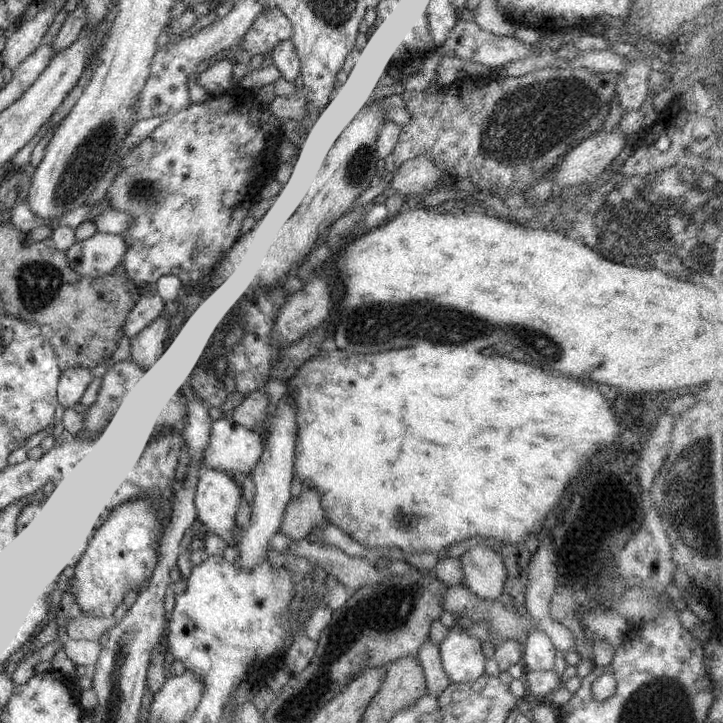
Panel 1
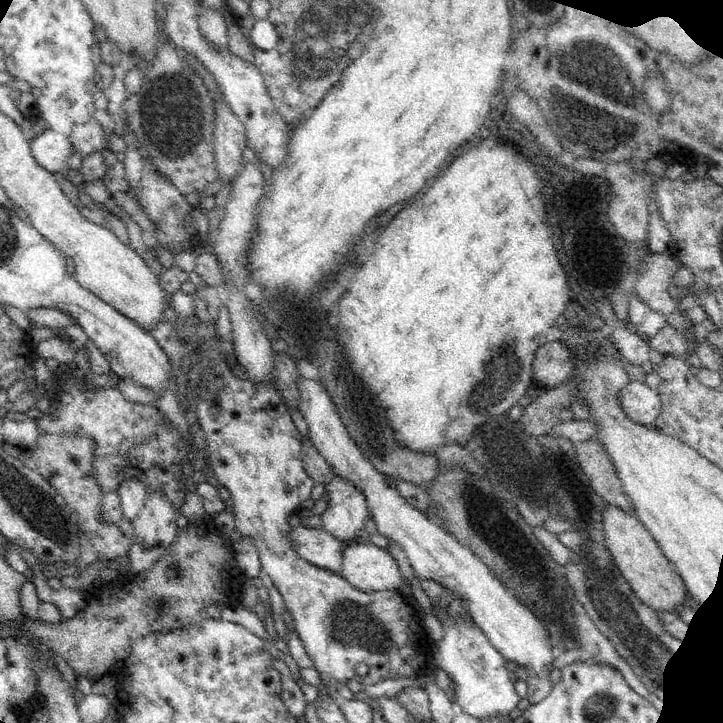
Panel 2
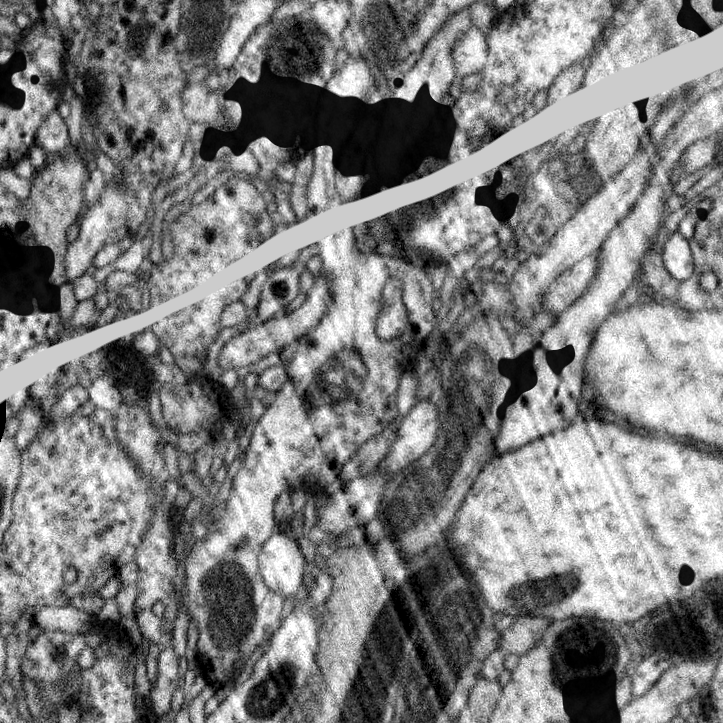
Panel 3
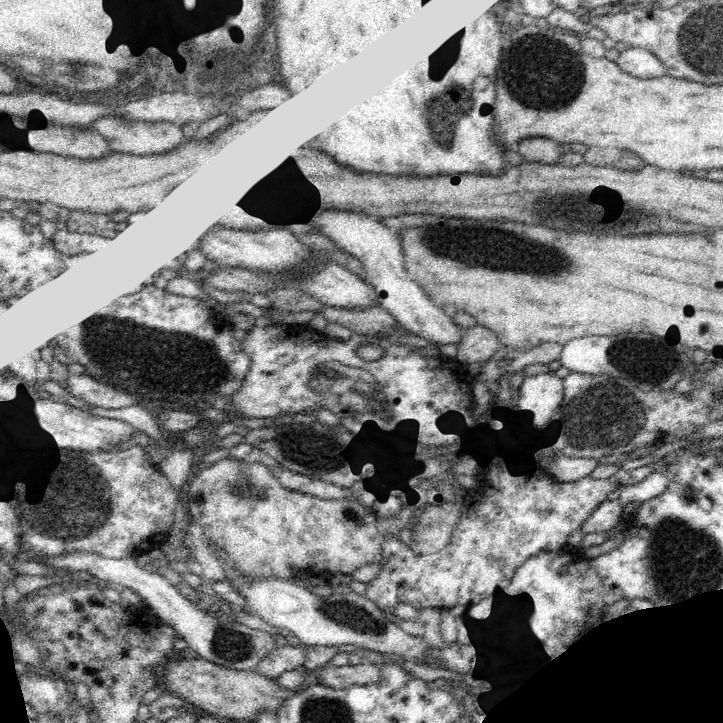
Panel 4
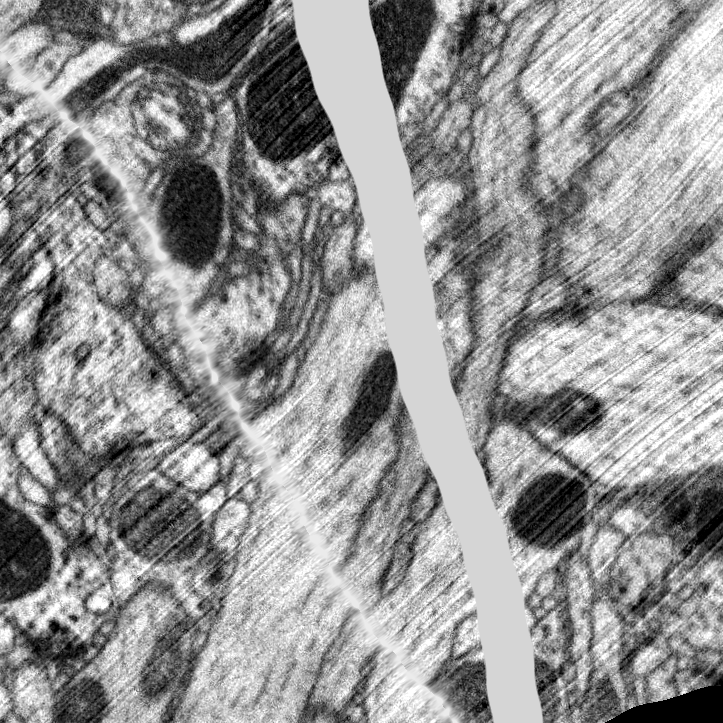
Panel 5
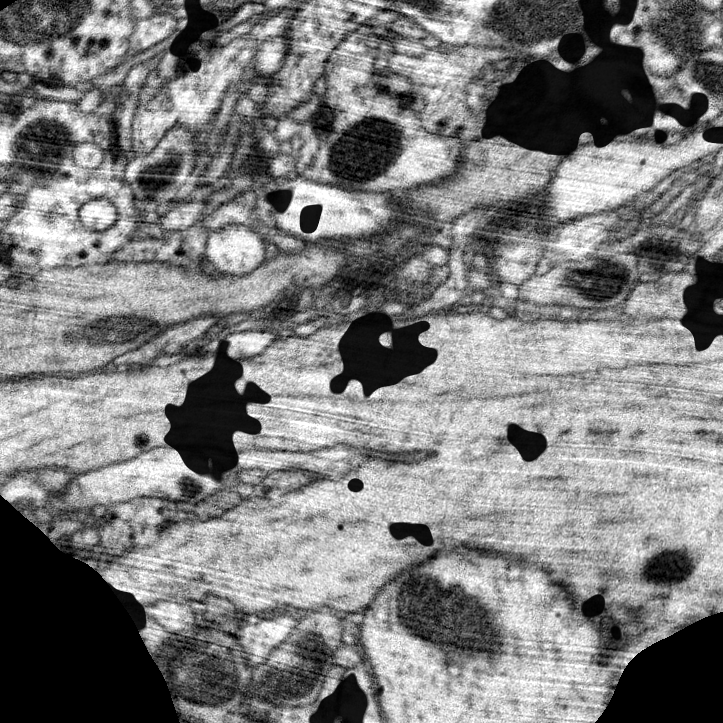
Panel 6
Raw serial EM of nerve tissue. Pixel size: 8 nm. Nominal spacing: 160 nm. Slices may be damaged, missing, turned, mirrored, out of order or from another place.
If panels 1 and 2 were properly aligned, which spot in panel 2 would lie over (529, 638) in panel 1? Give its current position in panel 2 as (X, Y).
(632, 334)

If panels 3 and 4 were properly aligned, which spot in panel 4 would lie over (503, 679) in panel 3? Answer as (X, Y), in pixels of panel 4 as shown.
(588, 140)

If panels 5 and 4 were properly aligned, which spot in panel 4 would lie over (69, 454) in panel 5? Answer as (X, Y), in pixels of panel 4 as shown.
(564, 517)

